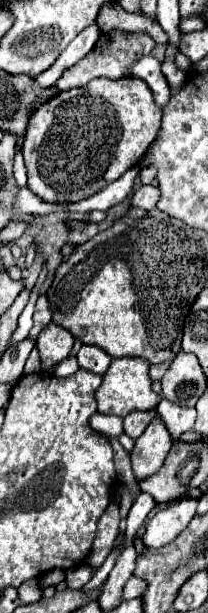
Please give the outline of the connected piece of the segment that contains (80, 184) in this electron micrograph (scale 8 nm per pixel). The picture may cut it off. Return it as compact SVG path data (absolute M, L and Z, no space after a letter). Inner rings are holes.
M101 77L101 79L89 81L85 87L61 91L61 93L55 95L51 101L47 101L43 107L39 107L39 109L33 113L31 121L29 121L29 127L27 127L27 133L25 133L25 141L23 141L23 147L21 147L21 153L23 153L23 157L25 157L25 167L27 167L27 179L29 179L29 181L27 181L27 187L29 187L39 199L43 199L43 201L47 201L47 203L77 203L77 201L81 201L81 199L87 199L87 197L95 195L97 191L101 191L103 187L107 187L111 181L119 179L127 169L135 167L135 165L141 161L145 149L155 141L155 137L157 137L157 133L159 133L159 127L161 127L161 107L157 107L157 103L155 103L155 99L153 99L153 93L149 91L147 83L141 81L141 79L123 77L123 79L113 81L113 79L103 79L103 77Z

